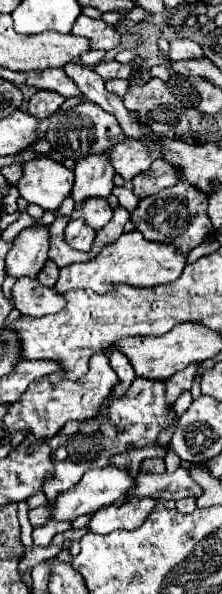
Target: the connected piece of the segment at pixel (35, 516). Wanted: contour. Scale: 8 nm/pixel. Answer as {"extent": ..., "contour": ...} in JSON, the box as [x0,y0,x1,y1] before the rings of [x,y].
{"extent":[28,503,52,528],"contour":[[[47,503],[46,505],[39,506],[35,509],[29,510],[28,519],[33,528],[40,527],[50,521],[51,519],[52,505]]]}

